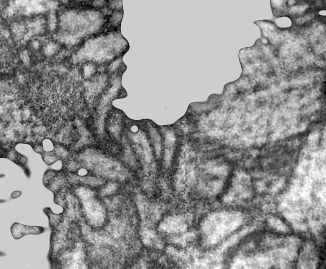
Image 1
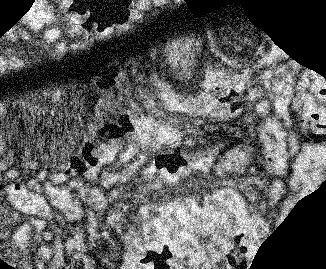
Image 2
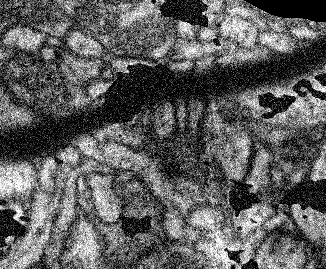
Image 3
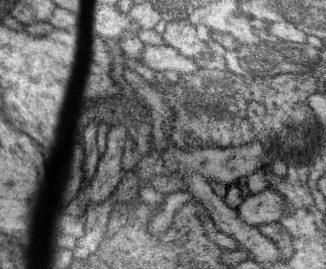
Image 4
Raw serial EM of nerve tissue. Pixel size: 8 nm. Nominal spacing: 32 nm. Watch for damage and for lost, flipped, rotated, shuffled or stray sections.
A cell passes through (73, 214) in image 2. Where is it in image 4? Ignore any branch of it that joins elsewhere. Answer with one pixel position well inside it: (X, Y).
(160, 59)

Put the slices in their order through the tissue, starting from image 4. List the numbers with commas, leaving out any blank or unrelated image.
4, 1, 3, 2

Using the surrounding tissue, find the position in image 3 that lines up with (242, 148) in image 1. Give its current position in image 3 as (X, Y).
(266, 126)

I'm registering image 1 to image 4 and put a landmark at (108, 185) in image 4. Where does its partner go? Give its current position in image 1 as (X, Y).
(144, 186)

